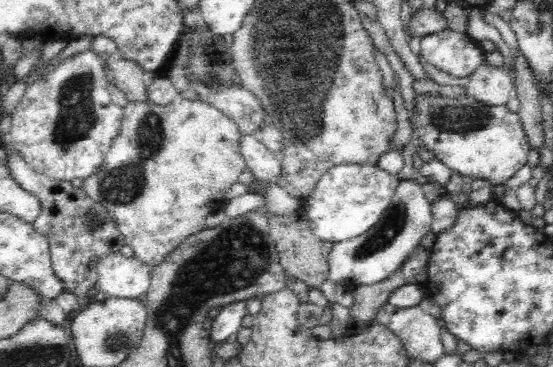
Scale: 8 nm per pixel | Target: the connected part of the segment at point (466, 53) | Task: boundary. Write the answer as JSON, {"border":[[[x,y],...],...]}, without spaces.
{"border":[[[450,28],[424,35],[419,53],[426,63],[454,77],[469,77],[485,61],[489,48]]]}

